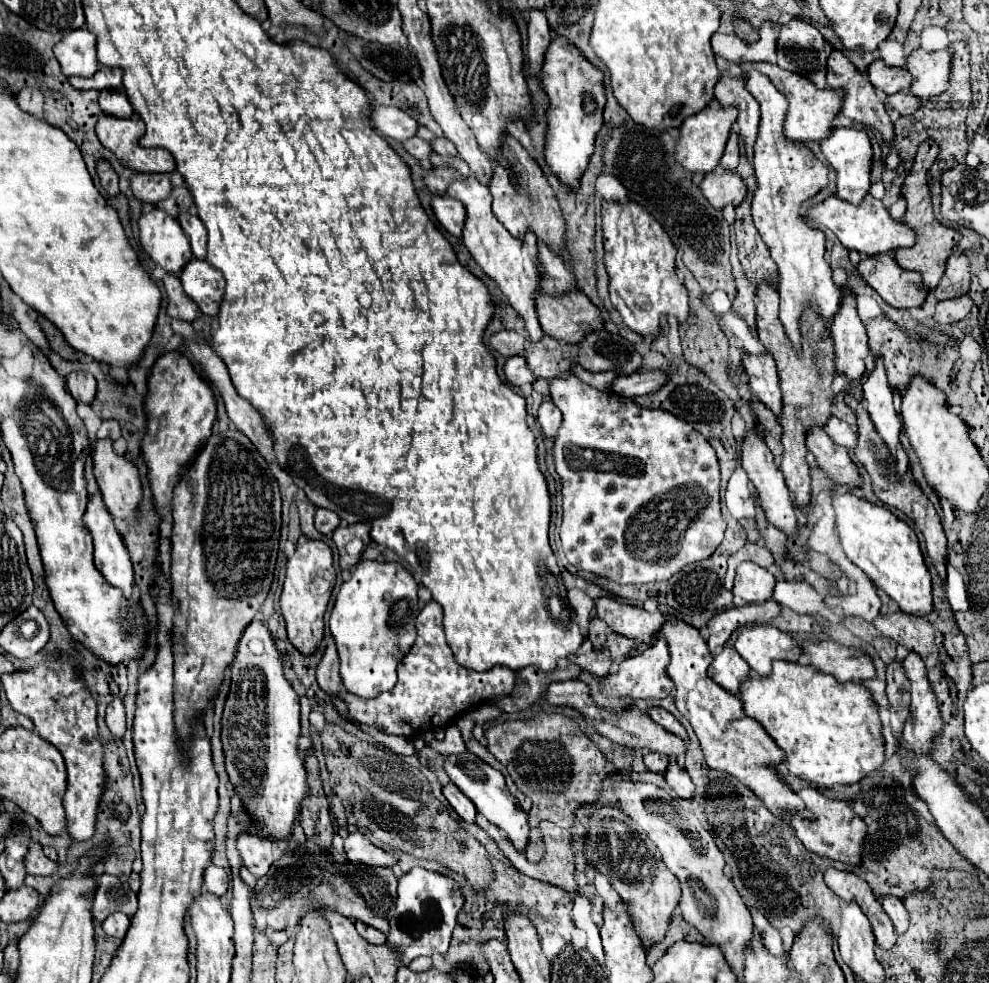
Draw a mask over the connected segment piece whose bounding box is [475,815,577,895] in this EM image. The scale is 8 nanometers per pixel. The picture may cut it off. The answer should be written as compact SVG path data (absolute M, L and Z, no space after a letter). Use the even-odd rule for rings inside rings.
M477 815L477 821L475 821L475 823L491 835L491 839L493 839L493 841L499 845L499 849L505 853L505 857L509 857L509 861L511 861L523 875L529 875L529 877L539 879L539 881L543 881L543 883L553 883L555 887L563 887L565 891L577 895L577 881L575 881L575 877L573 877L573 873L575 873L575 853L573 853L569 829L561 829L561 827L549 823L549 821L543 823L541 831L543 831L543 839L545 839L545 859L543 859L541 863L533 863L533 865L531 865L531 863L527 861L527 857L521 855L521 853L511 845L511 841L507 839L507 835L505 835L503 829L495 827L493 823L489 823L483 815Z

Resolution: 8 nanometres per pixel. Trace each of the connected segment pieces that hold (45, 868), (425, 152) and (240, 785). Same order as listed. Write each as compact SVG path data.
M31 841L31 847L29 847L27 859L25 859L25 867L27 867L29 875L51 875L59 867L59 863L47 859L41 845L37 841Z
M411 137L411 139L403 141L403 147L405 147L415 159L419 159L419 161L429 159L431 153L433 153L433 147L431 147L429 143L425 143L423 139L419 139L419 137Z
M253 621L231 665L231 689L223 711L223 751L229 779L245 809L257 819L257 833L273 833L277 841L291 837L295 811L307 795L307 771L297 755L299 695L285 679L285 665L263 621Z

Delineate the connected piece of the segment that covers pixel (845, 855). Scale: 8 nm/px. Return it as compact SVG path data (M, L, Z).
M783 765L777 767L777 773L805 801L807 809L817 815L817 821L807 821L807 819L799 819L799 817L791 819L791 827L793 827L795 835L799 835L799 839L805 843L805 847L809 851L821 855L821 857L829 857L833 861L841 861L841 863L859 867L859 859L863 857L863 839L867 839L867 825L865 825L865 821L845 801L833 801L833 799L825 797L823 793L815 791L807 781L801 781L799 777L791 775Z

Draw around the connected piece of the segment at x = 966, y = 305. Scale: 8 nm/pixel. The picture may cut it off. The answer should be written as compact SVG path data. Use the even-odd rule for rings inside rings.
M961 295L955 299L947 299L947 301L939 301L937 303L937 313L935 313L935 321L945 325L945 323L955 323L961 321L973 307L973 299L969 295Z

